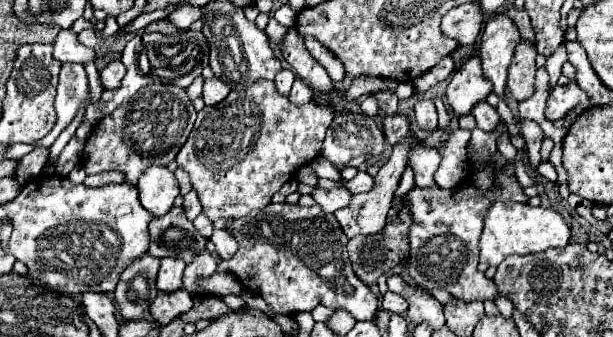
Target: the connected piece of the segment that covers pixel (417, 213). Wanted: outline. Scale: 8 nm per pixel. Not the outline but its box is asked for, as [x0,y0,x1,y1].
[408,154,528,302]

